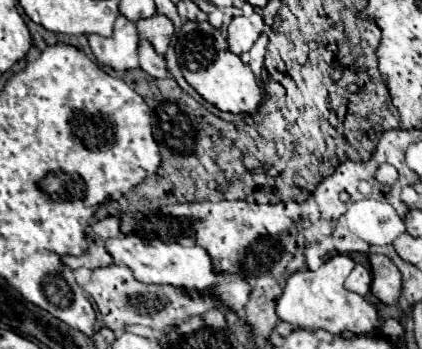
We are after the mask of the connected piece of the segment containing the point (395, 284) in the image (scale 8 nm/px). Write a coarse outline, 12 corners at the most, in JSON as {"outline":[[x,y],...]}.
{"outline":[[371,255],[375,291],[385,305],[399,303],[401,275],[385,255]]}

